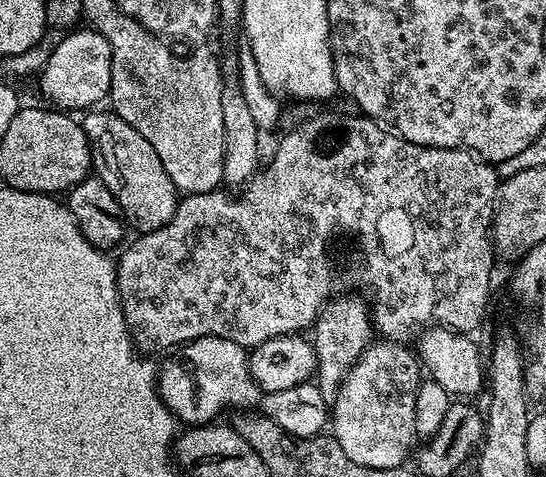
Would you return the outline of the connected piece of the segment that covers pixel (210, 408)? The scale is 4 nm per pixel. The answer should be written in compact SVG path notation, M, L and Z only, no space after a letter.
M201 337L186 342L167 357L170 358L163 365L157 366L158 394L183 426L209 425L221 418L218 416L229 405L234 411L242 411L261 402L263 391L250 374L250 359L245 345L232 343L232 339Z

